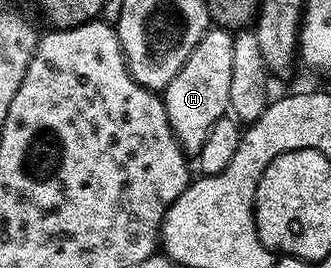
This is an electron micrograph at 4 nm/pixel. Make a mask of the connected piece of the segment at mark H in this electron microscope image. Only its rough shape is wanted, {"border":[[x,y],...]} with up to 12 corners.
{"border":[[209,29],[161,98],[198,157],[229,111],[233,35]]}

